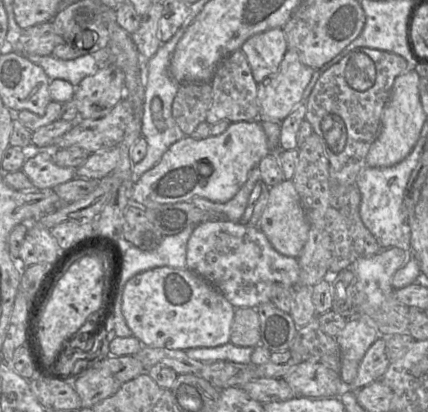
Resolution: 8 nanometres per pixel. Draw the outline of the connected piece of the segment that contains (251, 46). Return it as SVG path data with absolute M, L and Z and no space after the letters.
M273 28L249 37L241 46L257 84L279 69L288 50L282 28Z

